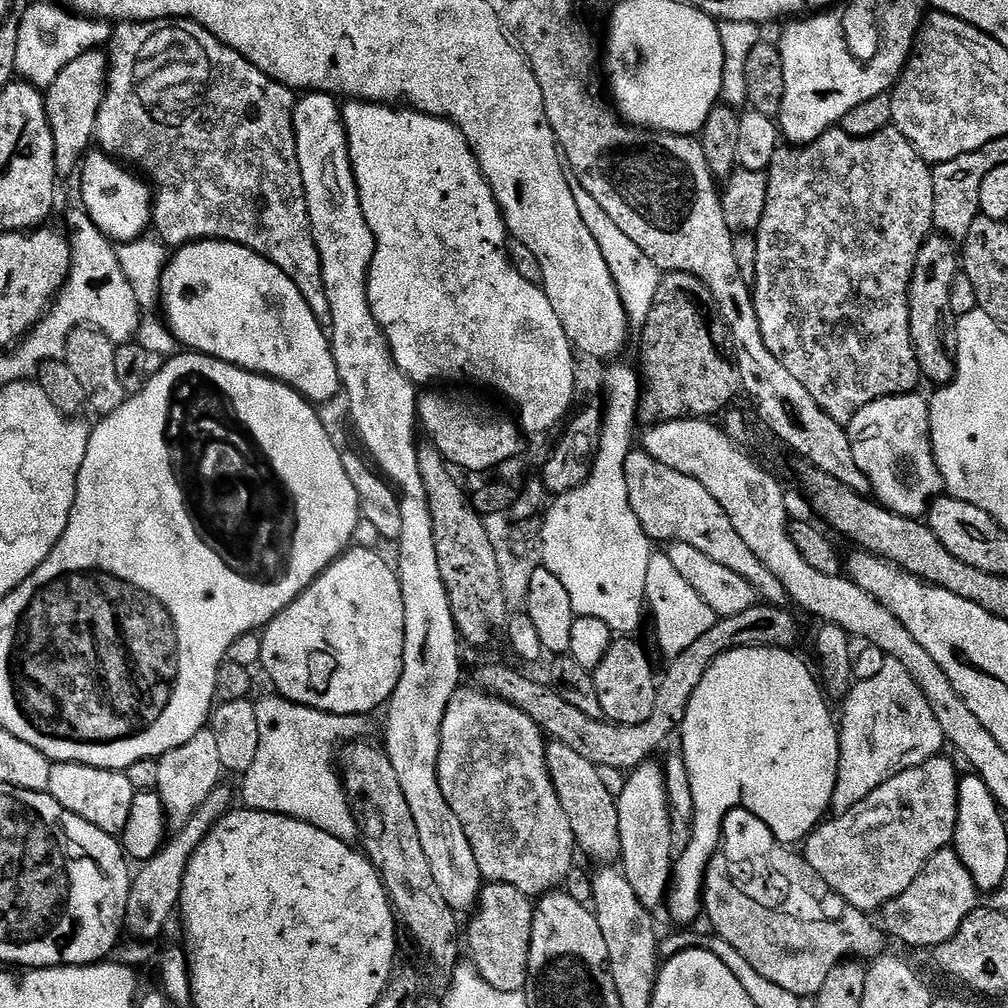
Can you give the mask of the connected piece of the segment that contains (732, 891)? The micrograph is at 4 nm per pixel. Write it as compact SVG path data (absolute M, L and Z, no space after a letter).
M736 808L726 814L720 849L708 863L708 877L704 879L702 908L706 920L712 923L711 931L730 942L750 966L774 986L801 998L815 997L826 974L834 966L849 958L875 958L885 951L886 936L872 925L871 915L859 912L841 896L830 894L826 882L808 865L803 855L796 856L791 847L778 844L766 822L759 820L745 808Z

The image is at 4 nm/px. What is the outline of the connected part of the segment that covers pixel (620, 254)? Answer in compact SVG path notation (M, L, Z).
M569 171L568 181L574 194L574 202L578 202L578 210L582 213L582 222L586 222L590 234L594 234L594 242L598 242L602 258L606 258L610 266L610 272L618 286L618 294L622 298L622 306L628 315L629 325L636 330L643 329L646 318L650 318L650 310L654 306L654 294L658 294L662 275L660 269L654 266L654 262L650 262L650 258L646 258L646 254L642 254L640 247L627 234L618 230L618 225L610 219L610 214L606 214L606 210L598 206L597 200L585 190L582 182L578 182L578 174Z

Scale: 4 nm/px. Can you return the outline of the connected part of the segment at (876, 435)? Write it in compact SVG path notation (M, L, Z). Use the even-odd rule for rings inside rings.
M916 392L878 398L866 406L862 406L862 410L858 410L858 414L854 414L854 418L846 425L854 462L858 462L858 468L862 470L862 474L868 476L871 495L885 508L889 508L899 516L923 517L932 501L945 491L944 479L932 449L928 405L929 401L923 400Z

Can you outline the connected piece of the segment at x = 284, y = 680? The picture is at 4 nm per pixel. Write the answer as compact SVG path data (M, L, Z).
M349 547L348 551L322 572L309 588L300 593L298 599L286 605L270 623L265 624L260 636L262 654L259 667L264 668L265 674L272 679L272 684L276 687L273 689L286 700L292 700L307 708L316 708L320 712L329 712L335 716L368 716L375 708L383 709L394 694L394 686L398 686L398 678L402 674L404 661L404 607L402 606L400 577L396 575L395 567L389 561L387 564L378 553L371 552L368 548L356 547Z

